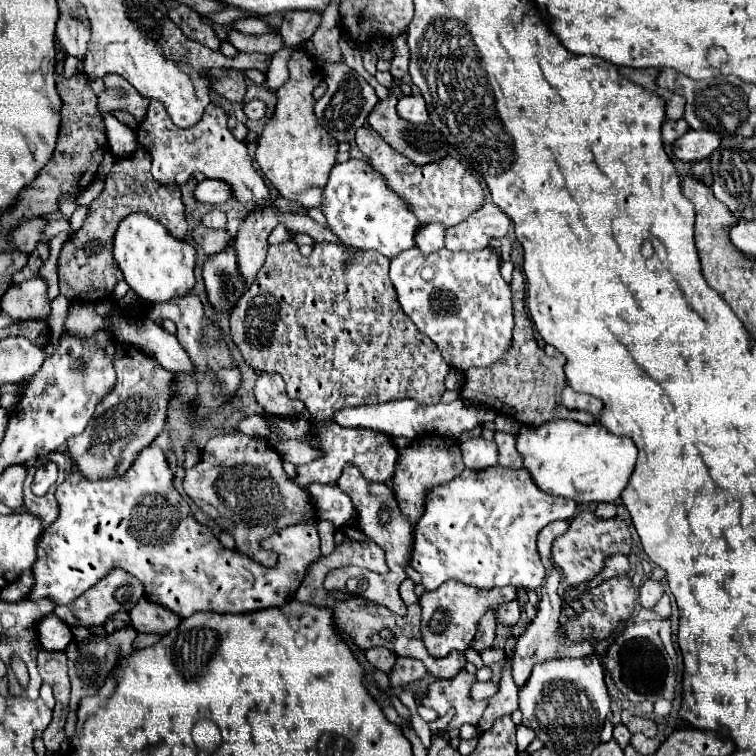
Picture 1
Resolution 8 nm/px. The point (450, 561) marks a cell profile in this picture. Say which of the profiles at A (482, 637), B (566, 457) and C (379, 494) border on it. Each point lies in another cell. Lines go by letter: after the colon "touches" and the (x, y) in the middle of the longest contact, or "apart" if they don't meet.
A: apart
B: touches (545, 492)
C: touches (411, 544)

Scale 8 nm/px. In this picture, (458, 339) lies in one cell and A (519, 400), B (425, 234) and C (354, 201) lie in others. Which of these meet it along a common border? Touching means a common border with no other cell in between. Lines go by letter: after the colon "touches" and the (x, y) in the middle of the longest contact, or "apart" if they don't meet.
A: touches (511, 335)
B: touches (426, 253)
C: touches (402, 252)

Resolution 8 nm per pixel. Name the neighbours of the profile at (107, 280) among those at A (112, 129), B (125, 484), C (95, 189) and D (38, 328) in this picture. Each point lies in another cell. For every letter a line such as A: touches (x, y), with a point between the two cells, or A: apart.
A: touches (129, 154)
B: apart
C: touches (99, 194)
D: apart

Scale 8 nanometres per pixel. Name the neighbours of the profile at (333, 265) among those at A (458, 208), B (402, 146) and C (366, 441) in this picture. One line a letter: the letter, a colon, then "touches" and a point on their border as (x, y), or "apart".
A: apart
B: apart
C: touches (322, 419)

